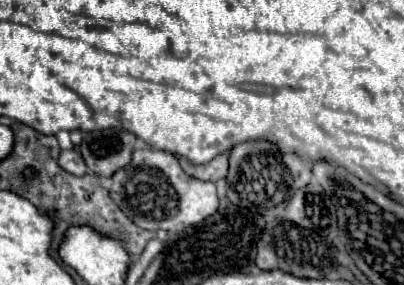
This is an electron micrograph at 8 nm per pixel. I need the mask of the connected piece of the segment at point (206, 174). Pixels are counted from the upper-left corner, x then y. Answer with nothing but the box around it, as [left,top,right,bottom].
[176,150,230,182]

